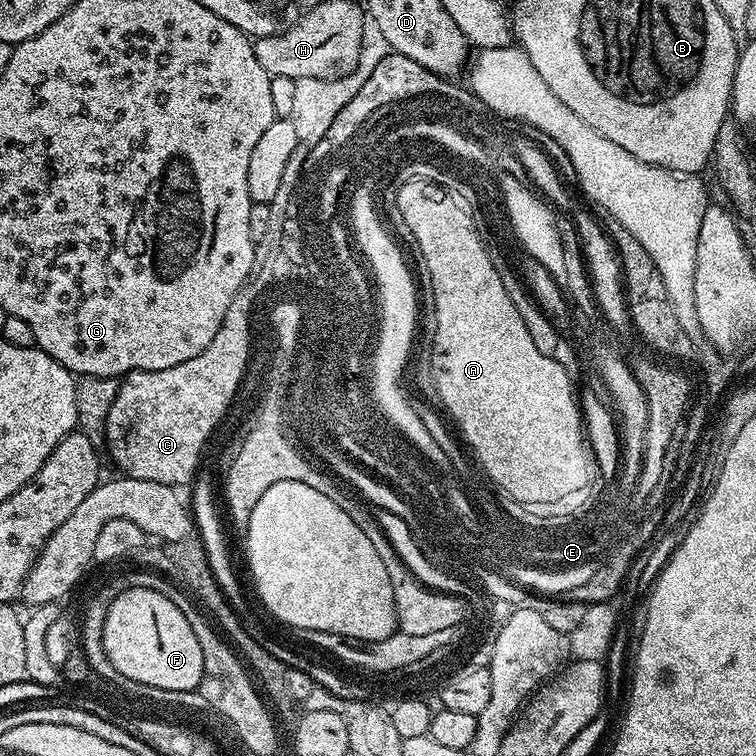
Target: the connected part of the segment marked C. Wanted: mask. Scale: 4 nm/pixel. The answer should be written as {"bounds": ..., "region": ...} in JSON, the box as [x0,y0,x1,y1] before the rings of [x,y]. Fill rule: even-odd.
{"bounds":[103,318,252,486],"region":[[[222,318],[222,326],[218,330],[218,334],[214,334],[214,342],[210,342],[210,346],[206,346],[206,350],[202,350],[202,354],[198,354],[194,358],[190,358],[186,362],[178,362],[178,366],[170,366],[166,370],[138,370],[137,372],[129,372],[127,376],[119,381],[116,397],[108,411],[108,417],[104,419],[104,442],[103,447],[108,448],[108,456],[121,468],[123,475],[130,480],[145,480],[146,482],[158,482],[159,484],[170,484],[173,486],[186,486],[193,483],[194,477],[197,475],[200,467],[200,455],[204,452],[204,444],[206,445],[212,439],[212,433],[216,431],[221,421],[228,415],[228,407],[232,404],[232,399],[236,396],[236,391],[240,388],[240,383],[246,380],[246,373],[249,371],[249,360],[252,356],[252,330],[251,318],[244,318],[246,324],[230,324],[228,322],[236,322],[238,318]]]}

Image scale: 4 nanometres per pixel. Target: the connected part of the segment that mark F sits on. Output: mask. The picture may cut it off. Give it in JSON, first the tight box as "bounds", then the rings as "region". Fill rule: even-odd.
{"bounds":[104,588,202,692],"region":[[[127,588],[114,598],[106,614],[104,646],[118,676],[134,682],[144,683],[158,690],[190,692],[196,692],[202,682],[202,646],[198,646],[198,639],[190,628],[190,622],[186,620],[186,614],[158,590]]]}

